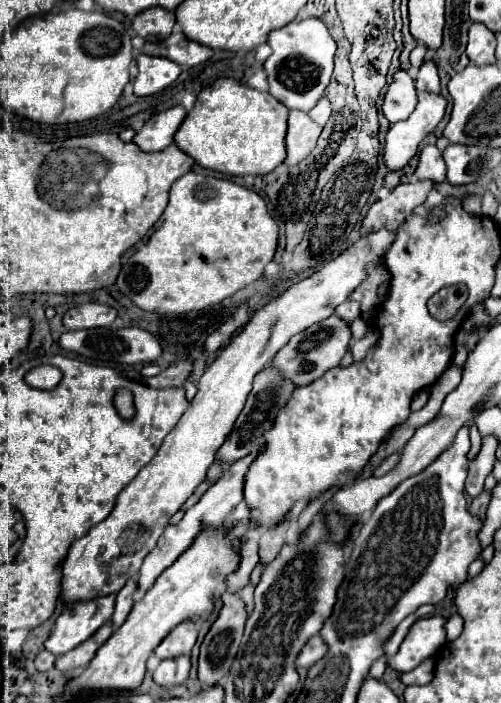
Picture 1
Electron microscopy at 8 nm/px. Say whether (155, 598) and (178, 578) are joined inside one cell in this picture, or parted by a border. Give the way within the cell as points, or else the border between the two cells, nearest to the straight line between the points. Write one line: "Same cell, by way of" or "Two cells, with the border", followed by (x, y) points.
Same cell, by way of (175, 594)

